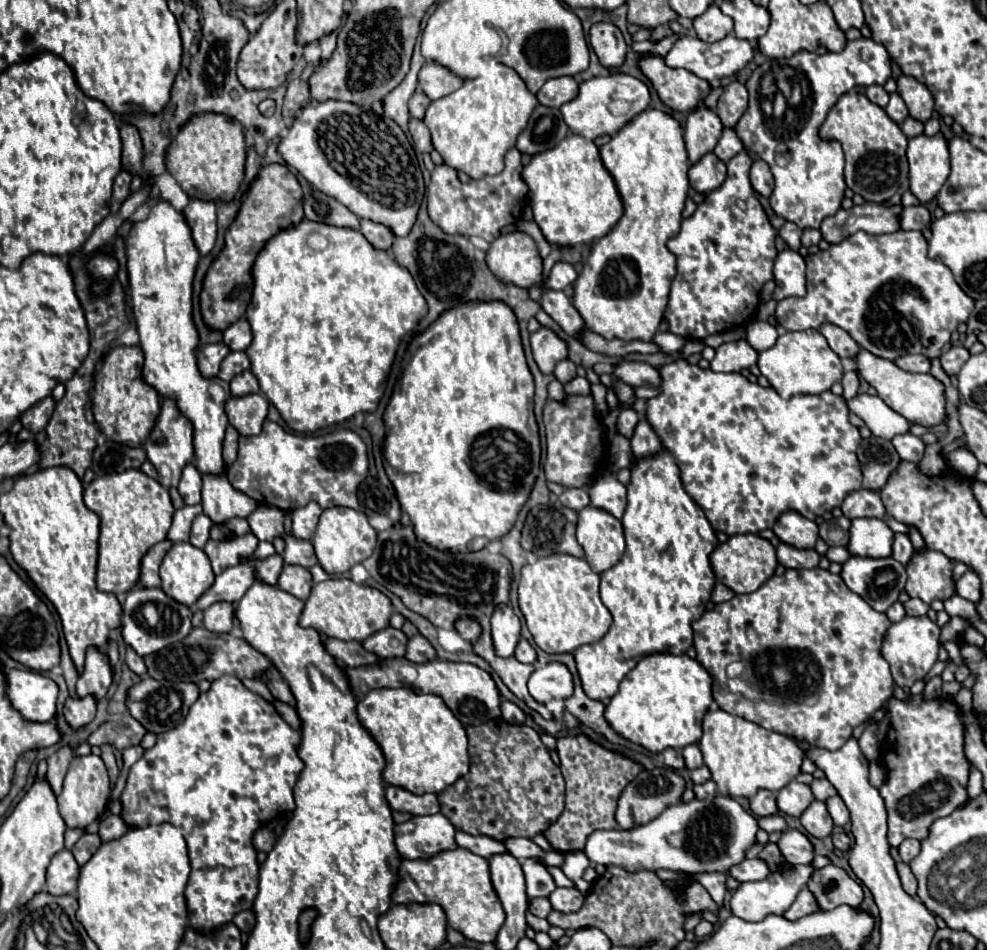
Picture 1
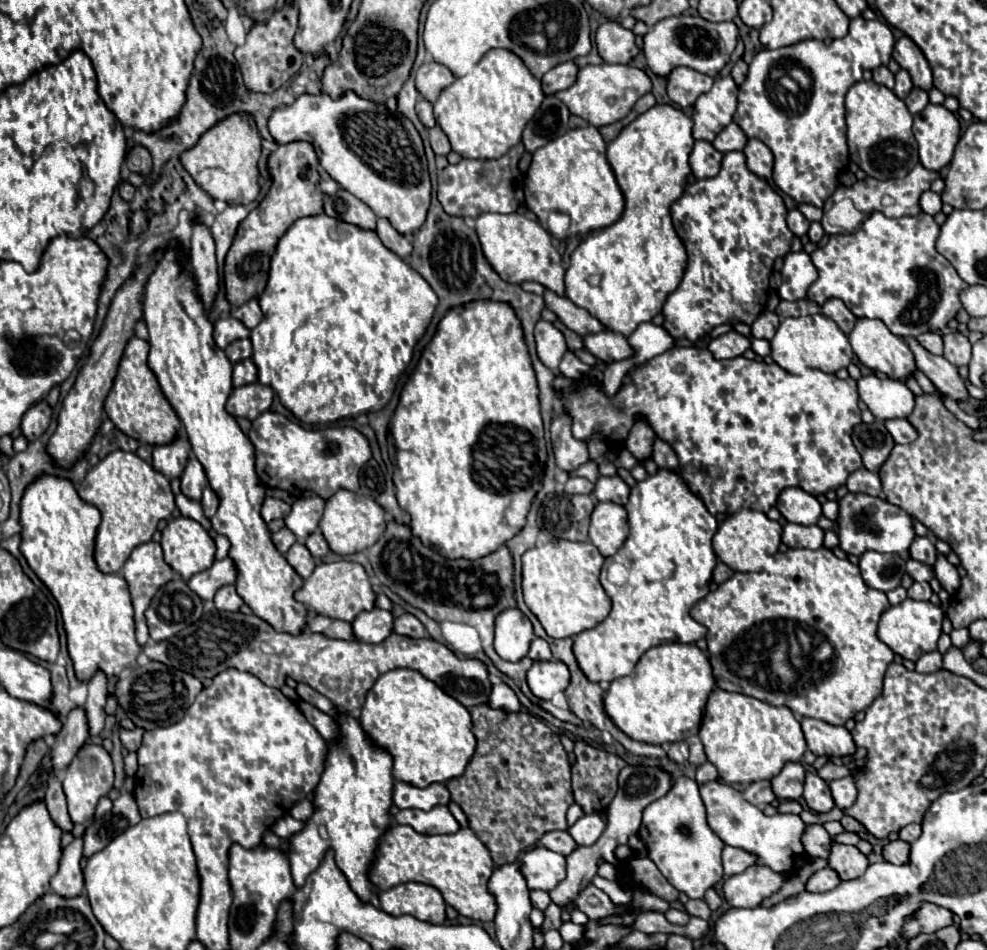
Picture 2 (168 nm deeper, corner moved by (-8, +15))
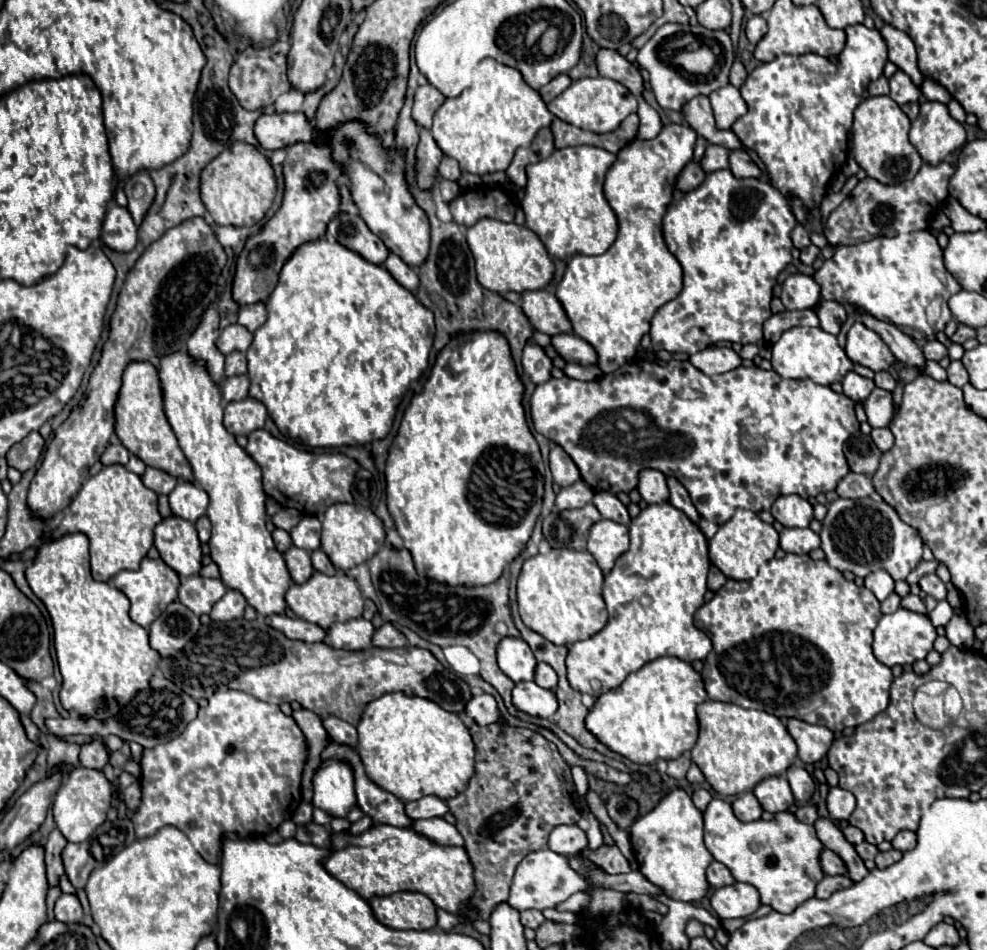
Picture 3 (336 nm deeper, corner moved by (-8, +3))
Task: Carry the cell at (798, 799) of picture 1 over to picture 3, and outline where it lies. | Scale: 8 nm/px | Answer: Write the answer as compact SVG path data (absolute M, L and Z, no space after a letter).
M771 776L771 778L761 780L753 788L753 794L759 800L761 808L771 814L781 812L781 810L789 810L795 804L791 786L785 776Z

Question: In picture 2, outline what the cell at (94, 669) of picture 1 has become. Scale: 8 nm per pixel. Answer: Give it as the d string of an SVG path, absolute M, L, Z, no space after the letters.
M95 672L95 676L91 680L87 680L87 702L85 702L85 710L87 710L87 718L89 718L89 732L91 734L99 734L103 728L103 720L105 720L105 704L107 704L107 676L103 676L103 672Z

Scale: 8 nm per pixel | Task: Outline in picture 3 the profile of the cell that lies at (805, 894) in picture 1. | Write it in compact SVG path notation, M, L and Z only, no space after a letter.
M825 876L819 884L817 884L817 898L829 898L833 892L849 888L853 884L853 880L849 876Z

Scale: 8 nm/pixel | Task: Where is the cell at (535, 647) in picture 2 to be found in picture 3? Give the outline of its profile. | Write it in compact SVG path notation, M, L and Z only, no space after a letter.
M545 662L537 664L535 684L539 684L541 688L547 688L547 690L555 690L557 688L557 674L555 674L555 670L549 664L545 664Z

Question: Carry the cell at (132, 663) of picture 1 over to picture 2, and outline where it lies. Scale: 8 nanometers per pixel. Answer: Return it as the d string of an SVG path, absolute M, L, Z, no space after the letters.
M147 542L137 546L127 564L123 566L123 576L131 590L131 600L135 608L135 636L139 646L145 646L149 640L145 624L145 608L153 594L173 578L173 570L163 560L163 550L159 542Z

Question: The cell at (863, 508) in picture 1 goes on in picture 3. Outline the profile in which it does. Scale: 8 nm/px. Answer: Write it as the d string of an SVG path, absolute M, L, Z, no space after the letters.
M849 472L843 480L839 480L835 492L841 498L865 498L865 496L873 494L873 484L871 484L871 480L867 476Z

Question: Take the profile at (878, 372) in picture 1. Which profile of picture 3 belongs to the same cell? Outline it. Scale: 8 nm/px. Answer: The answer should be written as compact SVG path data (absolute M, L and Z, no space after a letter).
M859 320L847 332L845 352L853 362L863 364L863 366L871 368L873 372L889 370L889 366L893 366L893 362L895 362L893 352L889 350L887 344L883 344L879 334L869 330Z

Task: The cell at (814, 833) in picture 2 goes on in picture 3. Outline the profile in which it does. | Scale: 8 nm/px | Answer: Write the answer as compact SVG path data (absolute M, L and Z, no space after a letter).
M823 850L821 866L823 866L825 874L845 874L847 872L847 866L843 864L843 860L831 850Z

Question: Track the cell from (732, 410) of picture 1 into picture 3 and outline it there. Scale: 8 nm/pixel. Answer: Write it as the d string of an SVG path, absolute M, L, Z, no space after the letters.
M633 360L625 364L623 368L617 368L615 372L605 374L591 382L573 380L569 376L551 378L539 384L531 396L531 420L539 434L543 434L549 442L555 442L557 446L561 446L571 456L571 460L579 468L581 480L593 492L611 492L615 496L619 492L629 494L631 490L635 490L635 484L639 482L639 472L643 468L655 468L663 472L665 476L675 476L687 488L697 512L709 522L715 522L717 526L725 524L733 516L735 508L747 508L751 512L761 512L761 510L769 510L775 498L783 494L799 494L803 498L811 498L811 496L835 490L837 482L845 474L849 474L849 466L843 454L843 444L851 434L859 430L859 422L853 410L853 400L849 400L845 394L835 394L829 386L819 386L811 380L787 380L787 378L781 378L775 370L761 370L757 366L751 366L751 368L739 366L719 376L707 376L699 372L695 366L691 366L689 362L677 362L677 360L671 360L665 366L657 362L649 362L649 360Z

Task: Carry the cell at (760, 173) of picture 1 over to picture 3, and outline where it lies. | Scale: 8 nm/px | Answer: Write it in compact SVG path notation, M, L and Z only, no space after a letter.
M733 150L729 154L729 170L733 172L735 178L761 178L759 166L743 150Z

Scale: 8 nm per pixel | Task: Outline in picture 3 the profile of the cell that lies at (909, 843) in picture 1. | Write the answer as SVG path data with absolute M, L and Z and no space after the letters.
M901 830L895 838L893 838L893 848L897 848L897 850L901 850L901 852L907 852L907 850L911 850L911 848L915 848L915 842L917 842L917 836L915 836L915 832L911 832L911 830Z

